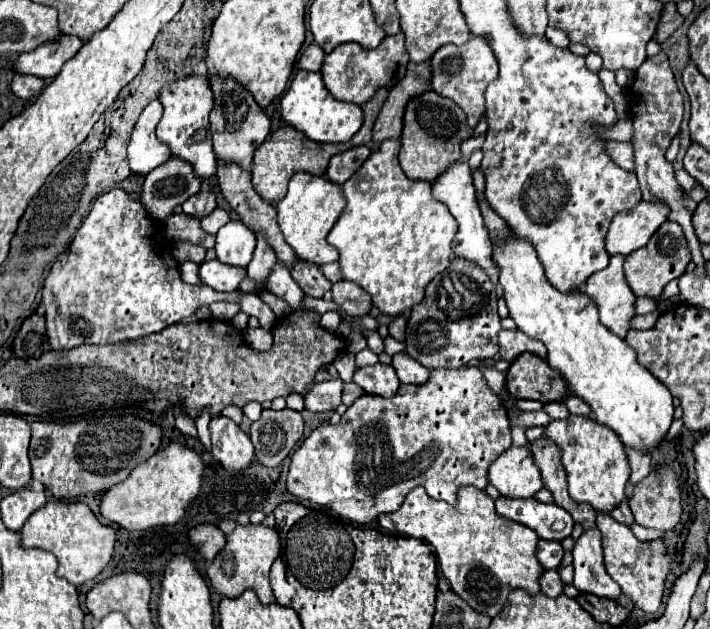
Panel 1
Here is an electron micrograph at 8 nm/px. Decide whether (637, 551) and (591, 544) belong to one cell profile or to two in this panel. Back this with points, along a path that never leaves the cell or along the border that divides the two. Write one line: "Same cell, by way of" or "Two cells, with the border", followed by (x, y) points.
Two cells, with the border (596, 527), (598, 527), (603, 536), (603, 559), (606, 572), (620, 586), (621, 595)

